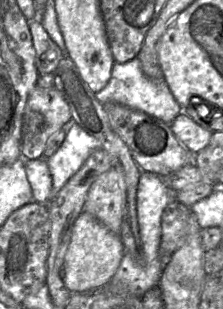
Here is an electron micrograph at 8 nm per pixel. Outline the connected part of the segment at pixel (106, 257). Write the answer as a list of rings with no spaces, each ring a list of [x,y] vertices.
[[[83,211],[75,220],[64,261],[64,283],[71,293],[103,288],[113,277],[124,257],[120,235],[113,233],[91,214]]]

